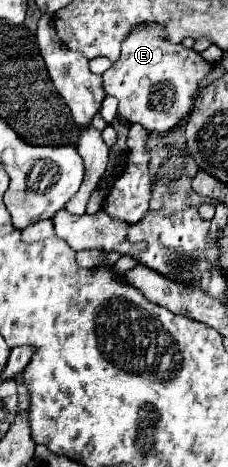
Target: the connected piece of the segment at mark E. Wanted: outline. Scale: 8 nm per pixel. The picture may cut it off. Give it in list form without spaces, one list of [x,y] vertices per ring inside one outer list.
[[[161,25],[137,27],[123,41],[119,61],[103,73],[105,93],[119,101],[119,117],[129,123],[143,125],[149,133],[163,133],[177,125],[189,113],[191,97],[199,81],[211,71],[211,63],[203,61],[201,53],[165,41]]]

